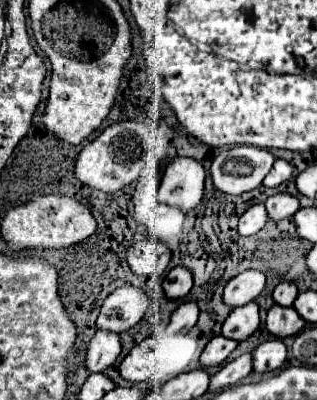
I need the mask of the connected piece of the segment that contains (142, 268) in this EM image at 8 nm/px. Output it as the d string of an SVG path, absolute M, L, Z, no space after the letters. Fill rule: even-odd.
M143 239L137 241L129 253L127 253L127 263L135 275L163 275L171 259L171 251L153 239Z

